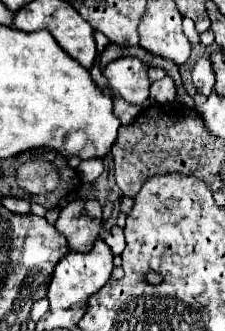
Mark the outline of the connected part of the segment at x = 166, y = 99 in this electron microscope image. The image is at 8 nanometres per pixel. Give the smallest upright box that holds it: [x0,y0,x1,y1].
[150,75,176,103]

